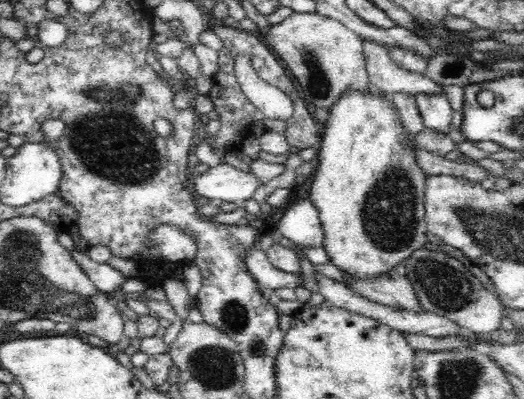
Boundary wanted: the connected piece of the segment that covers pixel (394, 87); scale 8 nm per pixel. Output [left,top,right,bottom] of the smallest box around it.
[363,39,445,96]

